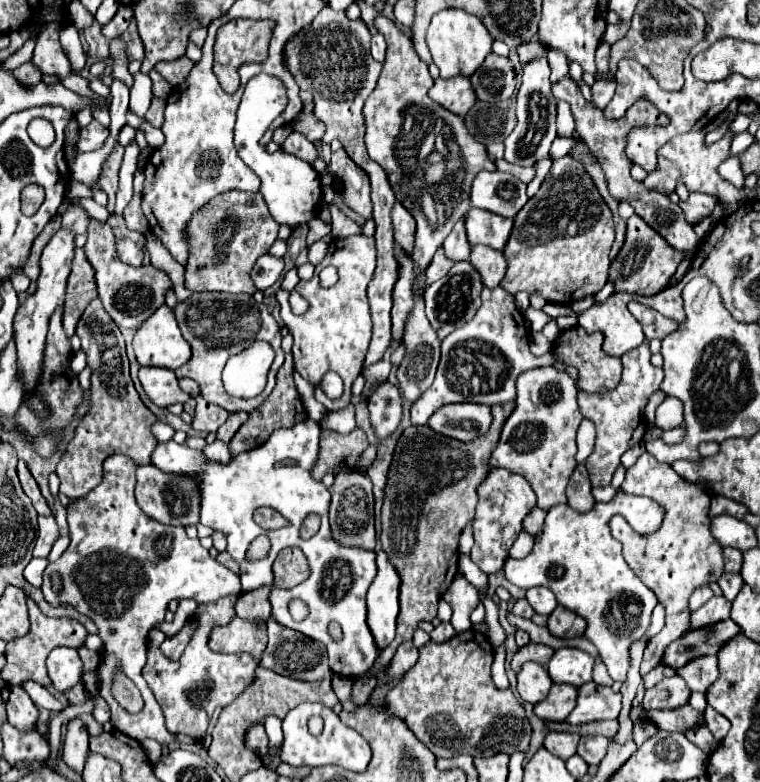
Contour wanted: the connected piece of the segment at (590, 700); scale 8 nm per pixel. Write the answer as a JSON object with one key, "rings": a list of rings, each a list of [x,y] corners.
{"rings":[[[585,683],[579,687],[577,707],[569,713],[569,725],[583,725],[601,719],[617,719],[621,711],[621,693],[613,693],[611,687],[597,683]]]}

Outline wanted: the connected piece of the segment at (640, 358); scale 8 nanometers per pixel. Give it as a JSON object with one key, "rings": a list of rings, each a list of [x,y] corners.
{"rings":[[[645,341],[643,345],[623,355],[623,377],[613,391],[597,393],[597,395],[579,391],[579,399],[577,399],[579,411],[585,419],[595,423],[595,431],[597,431],[595,449],[585,461],[585,467],[591,477],[591,485],[609,485],[615,469],[621,463],[621,455],[631,447],[631,443],[639,443],[645,435],[647,421],[643,411],[649,397],[659,389],[663,379],[663,369],[653,367],[649,359],[651,359],[649,341]]]}

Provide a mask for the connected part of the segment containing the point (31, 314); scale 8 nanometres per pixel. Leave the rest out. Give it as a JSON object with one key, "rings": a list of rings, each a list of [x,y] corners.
{"rings":[[[59,229],[47,247],[43,249],[41,257],[41,275],[37,281],[37,293],[29,295],[27,301],[19,307],[13,329],[15,329],[15,339],[17,339],[17,367],[25,379],[25,383],[31,387],[35,379],[39,377],[37,373],[41,371],[43,363],[43,347],[45,347],[45,335],[47,335],[47,325],[51,313],[65,301],[65,287],[67,287],[67,277],[71,271],[71,261],[75,255],[75,233],[69,229]]]}

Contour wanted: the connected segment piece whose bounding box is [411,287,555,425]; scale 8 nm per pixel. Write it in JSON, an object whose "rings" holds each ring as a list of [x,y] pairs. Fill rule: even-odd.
{"rings":[[[483,289],[481,293],[483,305],[475,313],[475,317],[463,325],[461,329],[453,331],[441,343],[441,361],[437,367],[437,375],[433,385],[411,405],[411,423],[413,425],[427,425],[429,417],[447,403],[483,403],[483,405],[497,405],[515,401],[517,391],[515,383],[517,377],[535,367],[551,366],[555,357],[551,351],[544,357],[535,357],[529,351],[529,333],[525,329],[523,313],[517,309],[513,295],[505,289]]]}

